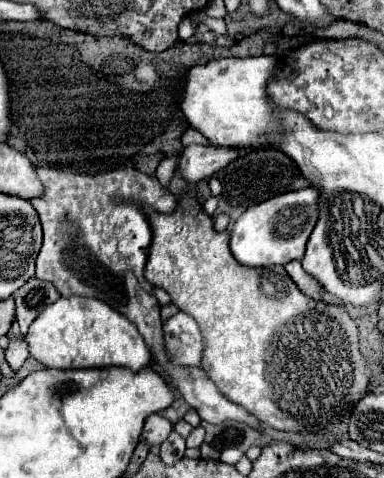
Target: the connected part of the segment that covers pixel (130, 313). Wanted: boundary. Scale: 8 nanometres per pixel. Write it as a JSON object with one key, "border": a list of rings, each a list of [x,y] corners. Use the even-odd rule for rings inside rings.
{"border":[[[35,168],[35,170],[45,188],[45,192],[41,196],[31,200],[31,204],[35,206],[35,210],[41,218],[41,224],[43,224],[43,246],[37,256],[37,278],[51,282],[59,290],[61,296],[77,294],[77,296],[99,298],[105,304],[109,304],[111,308],[115,308],[117,312],[121,312],[123,316],[127,316],[139,328],[153,358],[169,372],[171,382],[181,392],[181,396],[187,400],[187,404],[191,404],[199,412],[201,420],[211,422],[211,424],[219,424],[223,420],[239,420],[239,422],[245,422],[245,424],[257,428],[259,420],[253,418],[251,414],[247,414],[247,410],[243,410],[241,406],[229,402],[215,388],[215,384],[207,378],[207,374],[201,368],[173,366],[165,356],[163,330],[161,330],[161,318],[159,318],[161,306],[153,294],[153,286],[143,278],[143,268],[145,268],[149,244],[151,244],[151,226],[149,226],[149,220],[145,218],[143,206],[151,206],[157,212],[173,212],[175,196],[167,188],[163,188],[155,176],[147,176],[147,174],[139,172],[137,168],[117,168],[117,170],[107,170],[107,172],[101,172],[95,176],[63,172],[63,170],[55,170],[55,168]],[[113,198],[123,198],[125,202],[133,202],[133,204],[115,204]]]}

